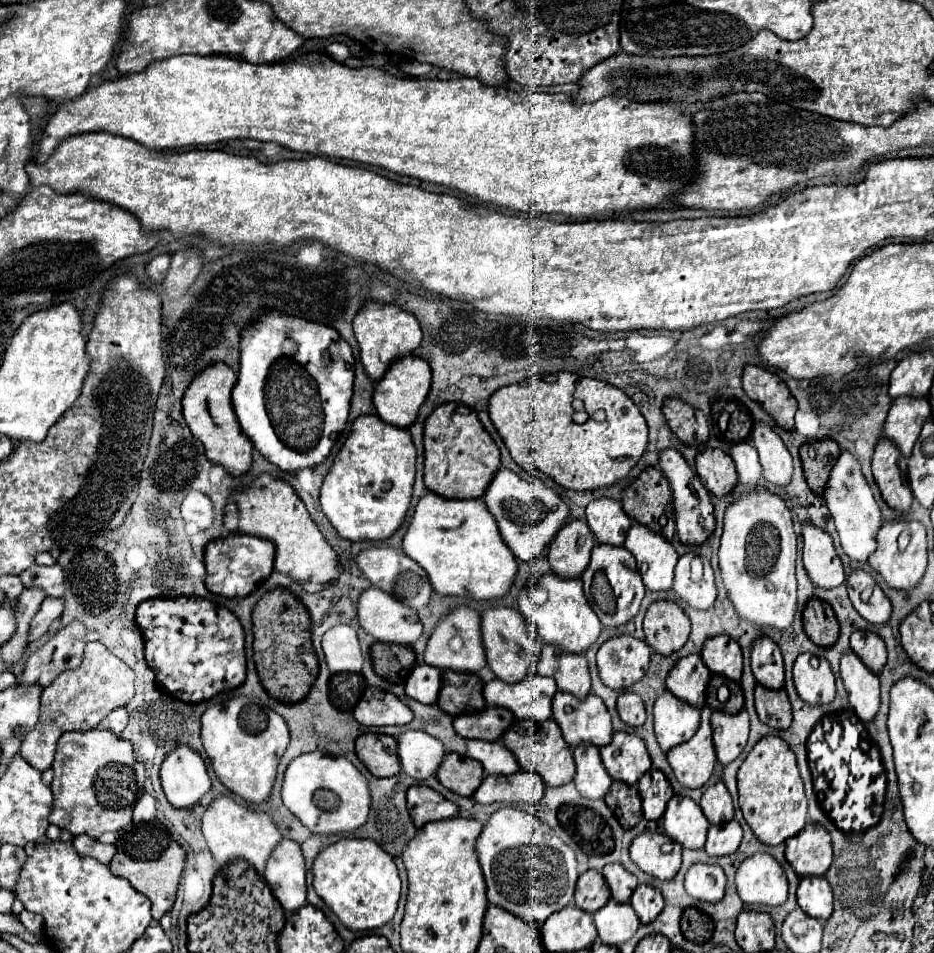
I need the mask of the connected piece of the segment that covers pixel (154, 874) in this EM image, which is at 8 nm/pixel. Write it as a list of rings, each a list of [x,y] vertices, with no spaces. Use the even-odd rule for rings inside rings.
[[[139,823],[139,825],[127,825],[119,839],[115,841],[117,855],[109,863],[111,873],[127,879],[133,889],[149,897],[151,901],[151,915],[155,921],[159,921],[175,903],[177,885],[185,867],[185,851],[183,847],[167,833],[167,829],[161,823]]]

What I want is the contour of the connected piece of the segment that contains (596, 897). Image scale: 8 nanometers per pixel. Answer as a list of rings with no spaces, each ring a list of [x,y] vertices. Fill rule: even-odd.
[[[587,871],[579,877],[577,889],[575,889],[575,905],[583,909],[585,913],[595,913],[609,901],[609,889],[605,885],[605,879],[595,873]]]

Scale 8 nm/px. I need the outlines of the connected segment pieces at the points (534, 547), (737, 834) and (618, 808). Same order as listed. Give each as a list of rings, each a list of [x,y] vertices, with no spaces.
[[[505,467],[495,473],[491,485],[487,487],[485,505],[495,517],[503,541],[519,561],[533,561],[535,557],[543,555],[569,519],[567,505],[553,489],[545,487],[539,479],[525,481]]]
[[[735,819],[729,823],[711,825],[709,835],[707,835],[707,843],[705,843],[705,851],[711,857],[733,855],[741,843],[741,837],[743,837],[743,831]]]
[[[613,783],[605,801],[607,801],[607,807],[615,813],[617,821],[623,825],[623,829],[635,827],[643,817],[641,799],[639,799],[637,787],[633,785]]]

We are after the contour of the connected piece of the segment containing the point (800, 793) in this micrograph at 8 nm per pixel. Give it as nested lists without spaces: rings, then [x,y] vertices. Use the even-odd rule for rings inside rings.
[[[763,737],[743,761],[737,773],[739,807],[755,837],[769,847],[781,845],[785,839],[795,837],[807,819],[807,799],[803,781],[799,777],[795,755],[789,745],[779,737]]]

